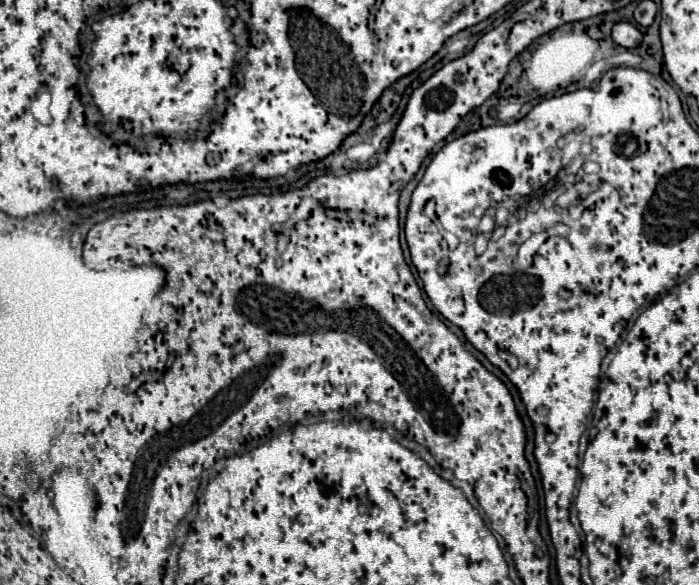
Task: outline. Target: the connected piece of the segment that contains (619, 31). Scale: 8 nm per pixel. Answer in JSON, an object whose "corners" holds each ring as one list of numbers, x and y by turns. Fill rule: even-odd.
{"corners":[[620,21,614,25,612,29,612,39,622,45,622,47,636,47,642,43,642,33,638,31,638,27,634,27,632,23,626,23,626,21]]}

